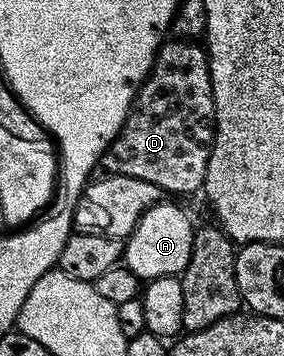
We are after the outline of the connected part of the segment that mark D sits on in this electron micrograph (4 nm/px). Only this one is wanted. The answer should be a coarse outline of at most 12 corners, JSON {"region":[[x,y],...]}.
{"region":[[166,40],[107,175],[201,191],[214,147],[210,59]]}

